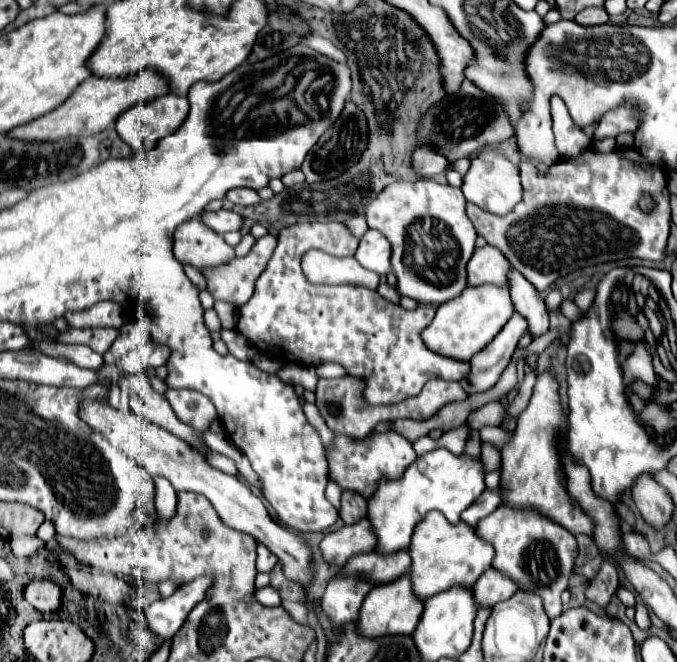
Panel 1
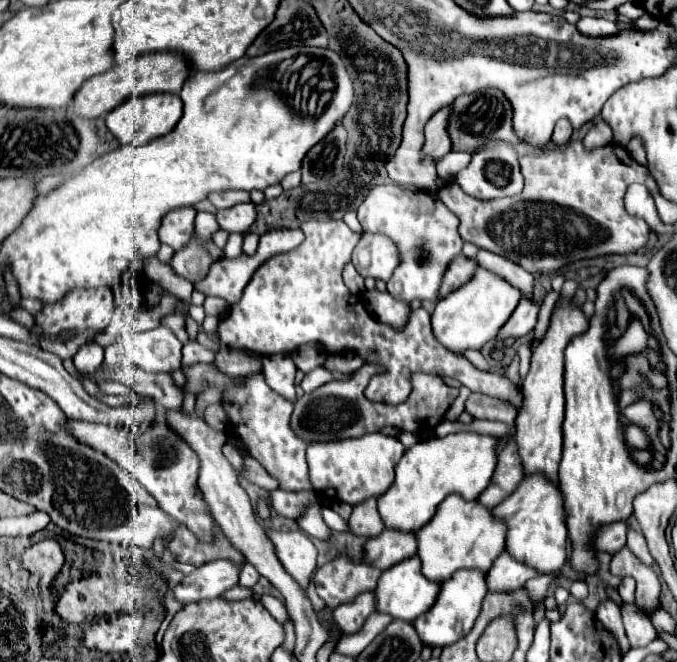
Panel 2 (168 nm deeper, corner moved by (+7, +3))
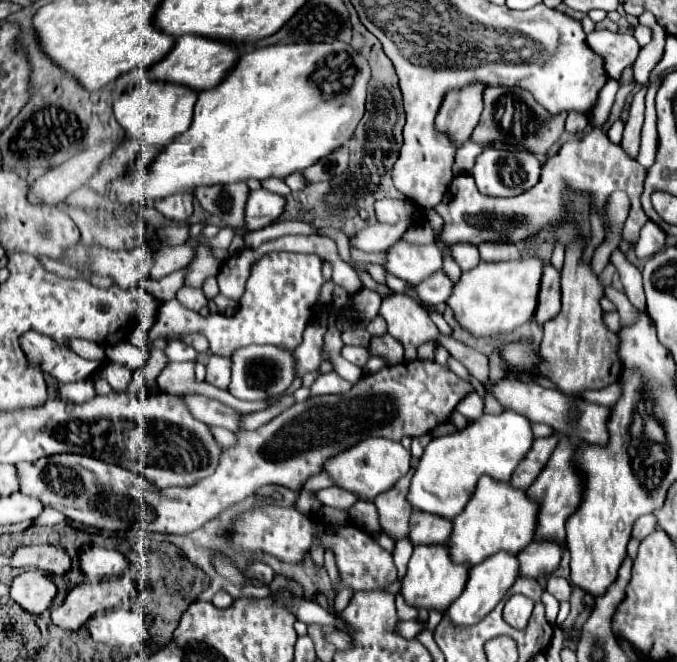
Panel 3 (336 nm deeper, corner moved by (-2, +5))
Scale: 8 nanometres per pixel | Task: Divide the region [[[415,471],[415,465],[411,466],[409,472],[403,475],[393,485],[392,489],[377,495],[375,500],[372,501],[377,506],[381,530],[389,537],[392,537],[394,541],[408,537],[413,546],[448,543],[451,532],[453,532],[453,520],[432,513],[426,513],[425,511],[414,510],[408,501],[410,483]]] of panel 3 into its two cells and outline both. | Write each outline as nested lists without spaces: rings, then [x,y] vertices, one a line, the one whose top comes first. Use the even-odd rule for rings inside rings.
[[[415,465],[403,475],[392,489],[388,489],[375,497],[372,503],[377,506],[381,530],[392,539],[408,537],[410,533],[410,517],[414,508],[408,501],[410,483],[416,471]]]
[[[414,510],[410,517],[408,538],[413,546],[448,543],[453,532],[453,520],[425,511]]]

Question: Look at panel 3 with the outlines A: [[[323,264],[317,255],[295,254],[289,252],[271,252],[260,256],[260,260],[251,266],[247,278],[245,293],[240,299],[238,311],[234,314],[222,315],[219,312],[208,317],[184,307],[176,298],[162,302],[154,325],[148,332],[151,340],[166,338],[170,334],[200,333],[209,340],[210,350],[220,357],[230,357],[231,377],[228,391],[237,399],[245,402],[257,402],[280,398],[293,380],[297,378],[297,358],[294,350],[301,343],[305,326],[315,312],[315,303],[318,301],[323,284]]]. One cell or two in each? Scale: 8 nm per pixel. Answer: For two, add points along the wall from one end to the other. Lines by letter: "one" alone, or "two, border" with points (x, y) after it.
A: two, border (293, 350), (267, 343), (246, 344), (241, 348), (236, 348), (230, 356)

